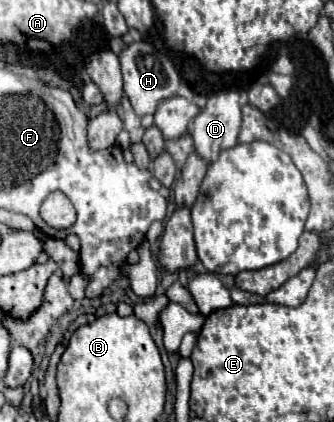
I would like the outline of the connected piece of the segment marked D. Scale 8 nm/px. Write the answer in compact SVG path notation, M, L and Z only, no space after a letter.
M225 90L213 94L191 126L195 152L205 162L213 164L223 150L233 148L237 144L239 124L241 124L239 92Z

